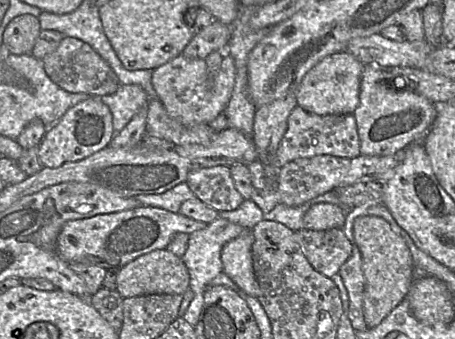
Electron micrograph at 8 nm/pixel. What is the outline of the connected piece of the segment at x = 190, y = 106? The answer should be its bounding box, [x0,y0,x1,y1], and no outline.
[152,49,236,125]

